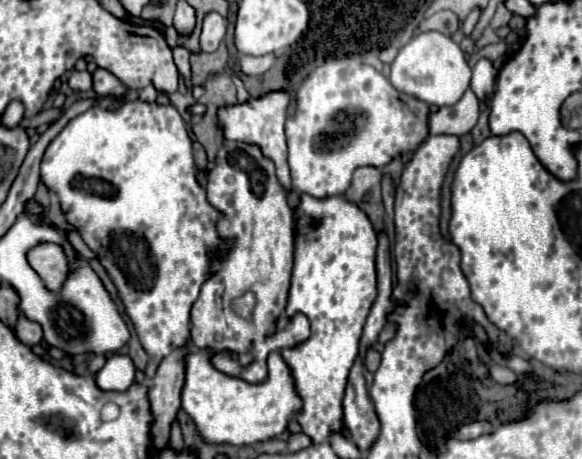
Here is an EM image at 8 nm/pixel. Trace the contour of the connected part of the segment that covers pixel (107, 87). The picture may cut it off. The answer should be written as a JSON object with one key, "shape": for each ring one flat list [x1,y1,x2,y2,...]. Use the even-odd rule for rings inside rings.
{"shape":[[98,68,94,72,94,92,96,96,100,98,112,98,112,100,118,100,118,98,124,98,128,88,114,76,110,74,108,70,104,68]]}

